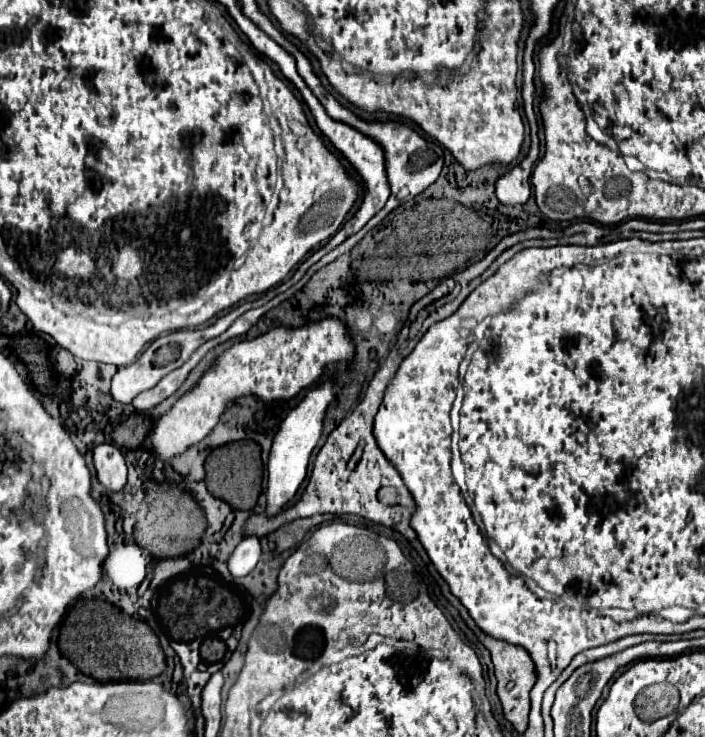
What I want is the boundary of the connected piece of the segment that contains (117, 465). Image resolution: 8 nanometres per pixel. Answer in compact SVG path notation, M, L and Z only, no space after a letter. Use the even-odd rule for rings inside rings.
M102 443L94 447L94 467L100 483L108 491L122 491L126 485L126 463L124 455L116 445Z

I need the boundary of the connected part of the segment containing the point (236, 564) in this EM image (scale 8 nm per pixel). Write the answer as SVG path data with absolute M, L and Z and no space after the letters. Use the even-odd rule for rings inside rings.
M256 535L244 537L228 561L230 573L234 577L246 577L260 561L260 555L262 555L262 545L260 545L258 537Z

